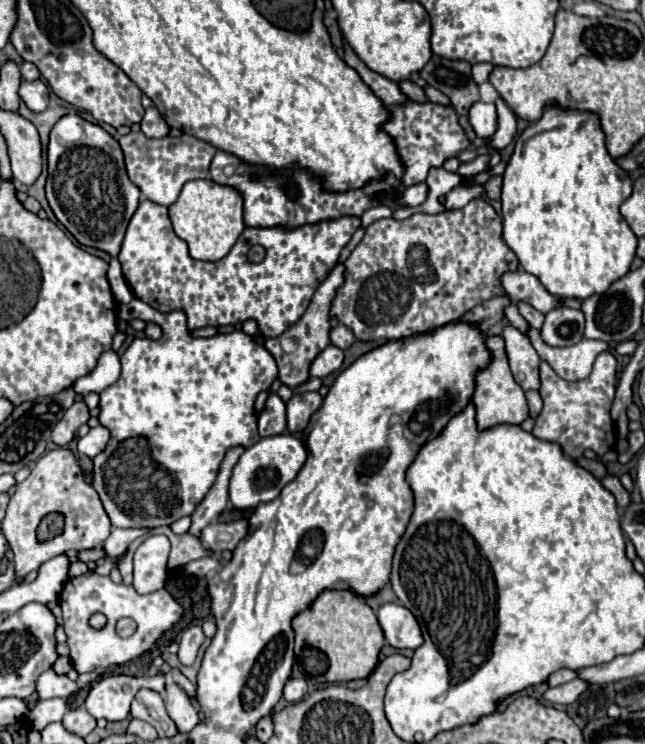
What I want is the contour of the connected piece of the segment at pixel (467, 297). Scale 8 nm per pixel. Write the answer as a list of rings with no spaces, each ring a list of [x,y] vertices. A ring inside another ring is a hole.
[[[473,198],[465,208],[459,208],[459,210],[447,210],[447,212],[441,212],[441,214],[413,214],[409,216],[407,220],[393,220],[393,218],[383,218],[383,220],[377,220],[373,222],[367,230],[365,230],[365,236],[363,240],[353,248],[353,252],[349,254],[349,258],[343,262],[345,266],[345,282],[341,284],[341,288],[337,288],[337,294],[333,298],[333,304],[331,304],[331,322],[339,322],[343,326],[347,326],[355,340],[359,342],[389,342],[389,340],[401,340],[401,338],[409,338],[409,336],[417,336],[417,334],[425,334],[425,332],[431,332],[435,328],[441,328],[445,324],[451,324],[451,322],[457,322],[465,312],[473,310],[477,304],[481,304],[483,300],[489,300],[493,294],[499,296],[499,294],[505,294],[503,288],[501,288],[501,282],[499,282],[499,276],[503,272],[509,272],[509,270],[517,270],[519,268],[519,260],[517,256],[509,250],[509,246],[505,244],[503,236],[501,236],[501,216],[491,208],[491,204],[487,204],[483,198]]]

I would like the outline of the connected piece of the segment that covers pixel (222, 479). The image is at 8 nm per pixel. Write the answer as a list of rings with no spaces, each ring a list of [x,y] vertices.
[[[233,446],[233,448],[229,448],[229,452],[225,454],[215,484],[211,486],[211,490],[207,492],[207,496],[203,498],[203,502],[195,508],[195,512],[193,512],[193,516],[191,516],[193,524],[191,524],[189,532],[191,532],[193,536],[199,536],[199,532],[225,508],[225,504],[227,504],[227,486],[229,486],[231,470],[233,470],[235,462],[239,460],[239,456],[243,454],[243,450],[245,450],[243,446]]]

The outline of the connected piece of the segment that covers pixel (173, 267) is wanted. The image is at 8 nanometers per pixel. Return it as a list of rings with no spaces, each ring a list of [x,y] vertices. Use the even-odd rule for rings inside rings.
[[[141,200],[137,212],[133,214],[127,226],[121,252],[117,258],[123,266],[125,280],[129,282],[133,294],[159,312],[171,312],[171,310],[185,312],[189,332],[203,326],[217,328],[217,326],[237,324],[237,322],[245,322],[253,318],[257,320],[259,330],[265,338],[277,338],[303,316],[303,312],[307,310],[311,302],[313,292],[333,270],[343,246],[351,240],[351,236],[355,234],[359,226],[361,226],[359,218],[339,218],[339,220],[321,222],[321,224],[307,224],[295,230],[245,228],[225,258],[221,258],[219,262],[197,262],[189,256],[187,244],[181,238],[177,238],[177,234],[173,232],[167,208],[151,200]],[[257,244],[265,248],[265,258],[255,264],[255,262],[249,262],[247,252],[251,246],[257,246]]]

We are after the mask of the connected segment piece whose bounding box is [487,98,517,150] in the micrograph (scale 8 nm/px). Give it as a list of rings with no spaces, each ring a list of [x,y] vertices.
[[[501,98],[495,100],[495,106],[497,106],[497,130],[493,132],[493,136],[487,138],[487,146],[501,150],[515,138],[517,120],[515,114],[507,108],[507,104]]]

